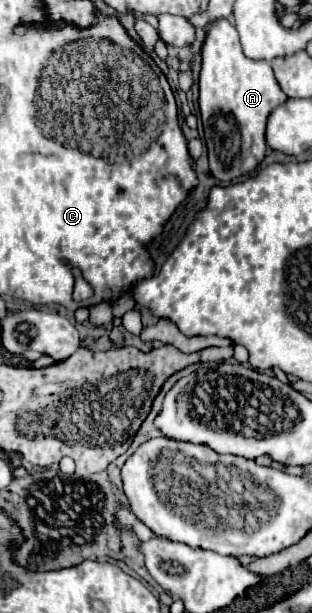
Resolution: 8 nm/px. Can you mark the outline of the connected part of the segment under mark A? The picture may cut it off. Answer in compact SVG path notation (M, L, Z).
M227 19L209 23L201 47L199 109L209 149L209 167L217 181L231 183L255 169L265 157L265 125L269 113L287 101L267 61L253 61L243 55L237 29Z

